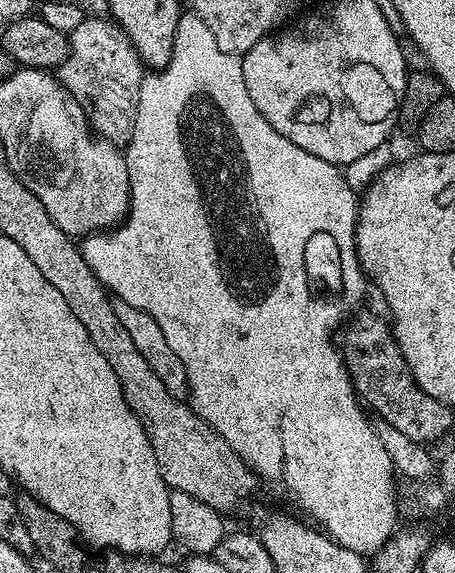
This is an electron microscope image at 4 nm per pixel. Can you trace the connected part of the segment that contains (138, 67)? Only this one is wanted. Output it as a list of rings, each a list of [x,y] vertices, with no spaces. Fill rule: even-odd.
[[[87,17],[69,34],[69,56],[61,63],[59,78],[79,101],[94,132],[109,143],[124,145],[135,125],[143,64],[120,25],[104,18]]]

